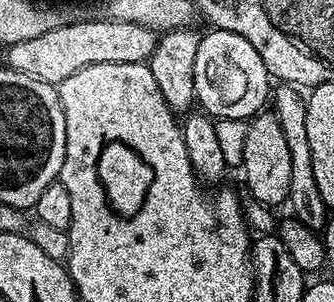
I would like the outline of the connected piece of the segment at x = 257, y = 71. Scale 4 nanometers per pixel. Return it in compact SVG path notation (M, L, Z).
M213 28L202 35L195 54L195 94L200 111L217 120L248 122L270 103L269 84L271 77L267 66L263 66L263 58L259 58L255 46L251 46L247 38L222 28Z

